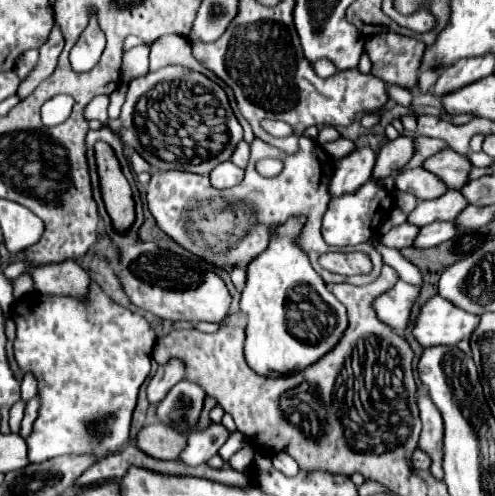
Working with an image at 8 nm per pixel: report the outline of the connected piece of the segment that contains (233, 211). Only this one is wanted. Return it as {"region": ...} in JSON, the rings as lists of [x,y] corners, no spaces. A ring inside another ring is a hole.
{"region":[[[299,136],[299,152],[293,156],[283,154],[281,150],[275,150],[267,146],[261,140],[253,140],[249,144],[251,156],[249,164],[245,170],[245,178],[241,184],[229,190],[217,190],[209,184],[209,176],[201,174],[187,174],[179,170],[157,170],[151,176],[151,182],[147,186],[147,202],[149,202],[149,212],[157,220],[157,226],[173,238],[179,246],[189,250],[191,254],[203,258],[205,262],[213,264],[215,268],[233,268],[233,266],[247,266],[263,248],[267,248],[271,240],[271,228],[277,228],[279,224],[285,224],[287,218],[293,216],[307,216],[307,224],[303,226],[303,232],[297,236],[295,242],[301,244],[303,252],[309,256],[311,266],[315,272],[323,278],[323,282],[335,284],[335,282],[351,282],[351,284],[369,284],[373,282],[383,266],[381,254],[369,244],[359,244],[355,250],[365,252],[371,262],[373,270],[363,276],[339,276],[325,272],[319,264],[317,258],[323,252],[345,252],[343,248],[331,248],[325,244],[321,238],[321,218],[325,214],[325,198],[331,198],[327,188],[331,182],[331,172],[333,172],[333,158],[311,138]],[[263,156],[275,156],[285,162],[285,168],[279,176],[275,178],[263,178],[255,170],[255,162]]]}

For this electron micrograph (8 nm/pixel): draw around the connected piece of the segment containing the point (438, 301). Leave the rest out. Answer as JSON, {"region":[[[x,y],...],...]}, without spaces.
{"region":[[[431,296],[413,318],[411,332],[423,348],[453,346],[459,340],[469,338],[477,324],[479,316],[455,308],[449,300],[441,296]]]}

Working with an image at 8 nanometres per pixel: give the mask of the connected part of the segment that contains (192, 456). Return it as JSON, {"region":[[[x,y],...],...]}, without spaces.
{"region":[[[211,424],[203,432],[195,430],[189,434],[187,444],[177,460],[187,466],[199,466],[199,464],[207,462],[211,456],[215,456],[227,438],[229,438],[229,434],[223,424]]]}

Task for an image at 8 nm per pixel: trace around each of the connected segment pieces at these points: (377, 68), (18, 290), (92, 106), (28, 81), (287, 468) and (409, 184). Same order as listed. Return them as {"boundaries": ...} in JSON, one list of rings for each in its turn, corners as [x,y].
{"boundaries":[[[[383,32],[365,37],[364,48],[373,62],[373,76],[405,90],[417,88],[421,58],[425,52],[423,42],[397,32]]],[[[23,274],[13,282],[13,296],[15,296],[15,300],[19,300],[19,296],[23,298],[29,292],[33,292],[33,284],[31,284],[31,278],[27,278],[27,274]]],[[[109,95],[96,96],[85,108],[84,117],[87,121],[98,120],[102,124],[107,123],[107,108],[109,106]]],[[[53,24],[51,36],[39,48],[39,60],[37,60],[35,68],[19,84],[19,90],[17,90],[17,96],[19,98],[27,98],[37,88],[37,84],[41,84],[45,78],[51,76],[51,72],[57,66],[57,58],[59,58],[61,50],[63,50],[63,34],[61,34],[59,26]]],[[[273,456],[273,468],[285,476],[295,476],[299,472],[299,466],[291,456]]],[[[423,168],[401,170],[393,176],[393,182],[399,192],[413,194],[417,200],[433,200],[439,198],[443,192],[447,192],[447,186],[435,174]]]]}

